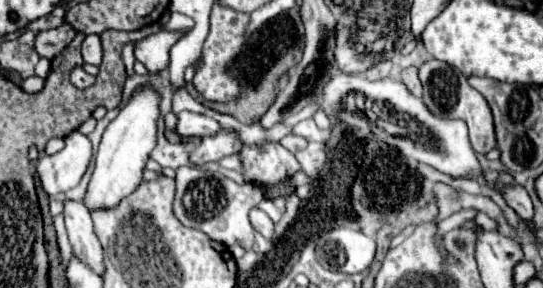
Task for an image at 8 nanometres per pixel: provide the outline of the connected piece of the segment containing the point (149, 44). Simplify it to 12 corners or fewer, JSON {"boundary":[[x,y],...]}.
{"boundary":[[162,31],[138,41],[134,55],[150,73],[164,73],[182,33]]}

